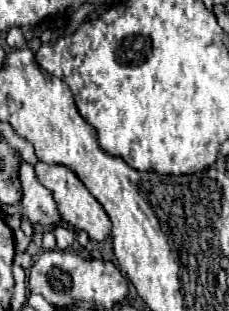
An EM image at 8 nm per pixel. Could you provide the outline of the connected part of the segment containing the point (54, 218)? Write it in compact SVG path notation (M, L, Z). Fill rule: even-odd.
M27 162L21 164L19 168L19 176L21 176L21 186L23 186L23 212L25 216L33 222L33 224L41 224L45 228L53 228L59 224L59 212L57 212L57 204L53 200L51 190L47 190L39 180L37 174L33 170L33 166L29 166Z

